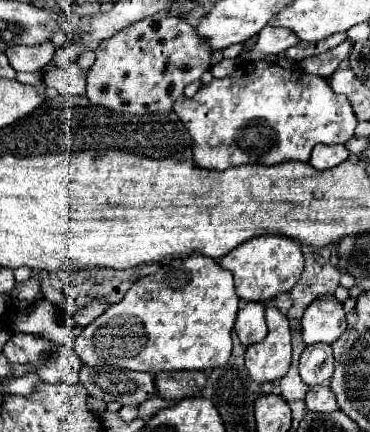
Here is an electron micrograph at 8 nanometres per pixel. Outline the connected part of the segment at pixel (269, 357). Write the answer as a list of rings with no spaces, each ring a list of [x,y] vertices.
[[[267,307],[269,335],[245,351],[245,367],[257,383],[277,381],[287,375],[291,365],[291,325],[277,307]]]

